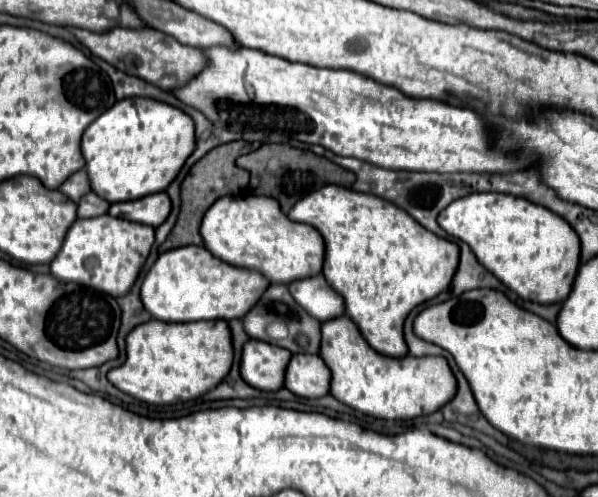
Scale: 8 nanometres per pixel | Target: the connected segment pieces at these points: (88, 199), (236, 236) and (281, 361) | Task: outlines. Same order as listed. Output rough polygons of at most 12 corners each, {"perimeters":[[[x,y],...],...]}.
{"perimeters":[[[88,192],[78,202],[78,218],[106,214],[110,202]],[[268,196],[204,214],[208,252],[290,284],[322,272],[324,240]],[[248,340],[240,376],[258,390],[280,390],[292,354]]]}

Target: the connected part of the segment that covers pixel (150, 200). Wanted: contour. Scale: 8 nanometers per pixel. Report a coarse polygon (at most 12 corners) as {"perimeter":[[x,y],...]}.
{"perimeter":[[166,192],[112,204],[108,214],[156,228],[170,214]]}

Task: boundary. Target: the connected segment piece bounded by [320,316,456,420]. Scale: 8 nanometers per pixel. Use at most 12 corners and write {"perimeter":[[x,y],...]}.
{"perimeter":[[348,316],[322,324],[330,394],[406,420],[456,394],[442,356],[378,354]]}

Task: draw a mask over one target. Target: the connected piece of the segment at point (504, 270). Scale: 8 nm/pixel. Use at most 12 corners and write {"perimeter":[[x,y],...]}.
{"perimeter":[[470,194],[438,224],[522,300],[570,294],[580,240],[548,208]]}

